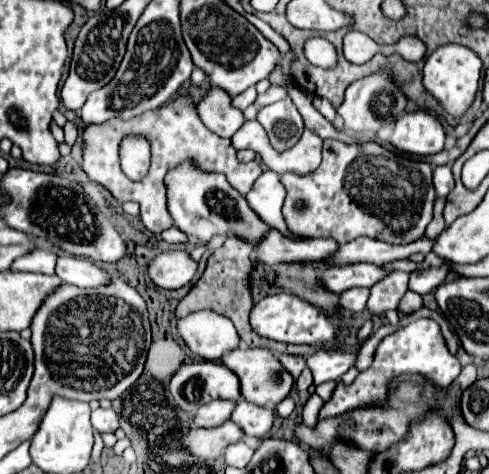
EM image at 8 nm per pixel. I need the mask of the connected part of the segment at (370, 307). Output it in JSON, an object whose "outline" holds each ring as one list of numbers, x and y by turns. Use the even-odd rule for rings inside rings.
{"outline":[[392,272,384,276,380,282,370,286,370,298,366,310,372,316,382,316,388,310,394,310,400,298,408,292,408,274,406,272]]}

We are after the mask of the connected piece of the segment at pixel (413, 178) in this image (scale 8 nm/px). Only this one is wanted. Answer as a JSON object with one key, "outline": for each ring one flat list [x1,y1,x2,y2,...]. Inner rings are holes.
{"outline":[[324,140,322,164,308,176,282,174,282,184,286,188,282,216,288,230,294,236,334,238,338,244,358,236,388,244,414,242,424,236,436,200,430,164,408,160,374,142,348,146,338,140],[296,200,306,202,302,212,294,210]]}

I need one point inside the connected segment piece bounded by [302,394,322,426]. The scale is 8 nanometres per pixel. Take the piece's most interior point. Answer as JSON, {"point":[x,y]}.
{"point":[314,403]}

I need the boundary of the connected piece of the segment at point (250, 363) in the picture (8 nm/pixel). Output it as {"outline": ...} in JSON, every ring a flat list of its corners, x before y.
{"outline":[[236,348,228,354,224,354,222,362,240,378,242,396,252,404,276,408,292,390,294,378,284,370,284,366,278,362,278,358,266,348,244,348,244,350]]}

